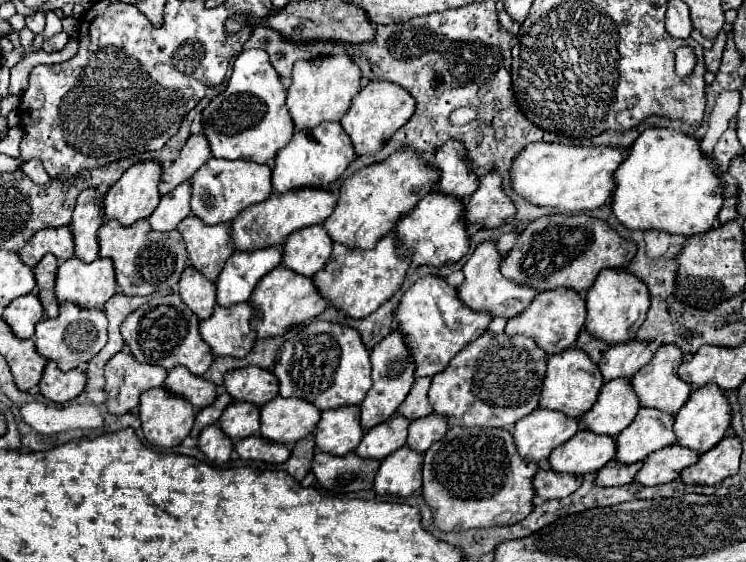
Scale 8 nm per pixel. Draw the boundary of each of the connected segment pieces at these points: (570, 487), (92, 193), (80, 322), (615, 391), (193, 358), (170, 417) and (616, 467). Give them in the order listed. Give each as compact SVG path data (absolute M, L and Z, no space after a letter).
M539 471L533 477L533 489L539 499L561 499L573 493L579 487L575 475L555 473L555 471Z
M85 189L77 197L71 219L75 257L91 263L97 259L97 229L103 225L103 197L97 189Z
M71 303L59 305L57 319L41 319L35 327L37 353L49 361L55 361L59 369L69 371L93 359L107 343L107 319L101 309L85 309Z
M607 381L597 403L581 417L581 429L617 437L625 427L629 427L639 411L639 401L629 381Z
M177 293L153 297L149 303L141 305L141 309L123 321L121 335L139 363L159 365L165 369L183 365L189 369L189 373L203 375L213 361L209 345L199 335L199 319L191 313L191 309L187 309Z
M155 387L141 393L139 417L143 435L151 445L175 447L189 435L195 409L189 401L165 387Z
M615 459L609 461L595 479L595 485L599 487L617 487L617 485L627 485L633 481L635 473L641 469L641 463L633 463L633 465L621 465Z

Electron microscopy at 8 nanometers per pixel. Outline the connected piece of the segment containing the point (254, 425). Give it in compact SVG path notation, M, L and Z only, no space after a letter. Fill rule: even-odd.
M233 401L219 419L221 431L229 439L243 439L259 431L259 407L253 403Z

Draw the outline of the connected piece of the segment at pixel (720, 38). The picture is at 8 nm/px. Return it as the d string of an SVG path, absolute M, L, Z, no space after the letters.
M721 31L715 37L715 41L713 41L713 49L705 51L705 65L707 65L707 71L711 71L711 73L717 73L717 69L721 65L721 55L723 55L725 39L727 39L727 35L725 35L725 31Z

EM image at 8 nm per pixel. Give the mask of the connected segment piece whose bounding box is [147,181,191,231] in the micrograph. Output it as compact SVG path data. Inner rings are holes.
M189 181L181 183L173 193L161 197L157 209L147 219L153 231L173 231L181 219L185 219L189 211L191 185Z

